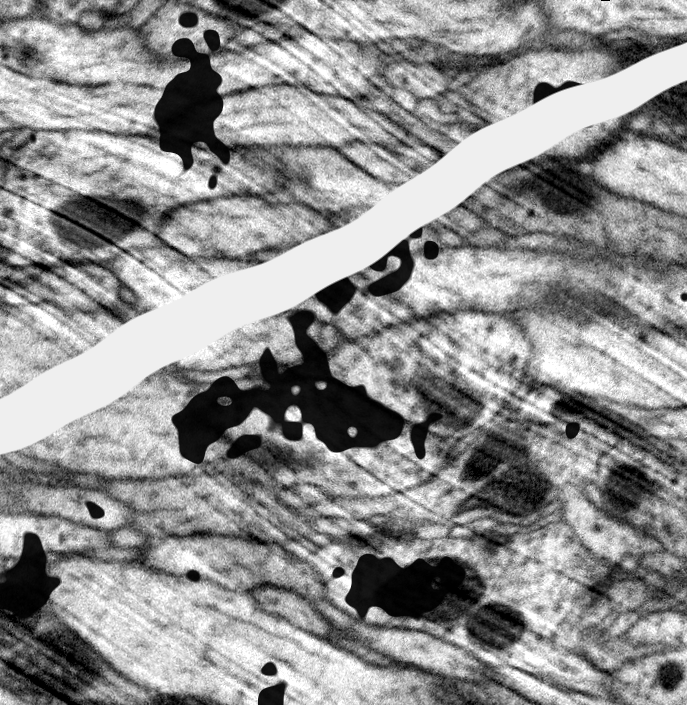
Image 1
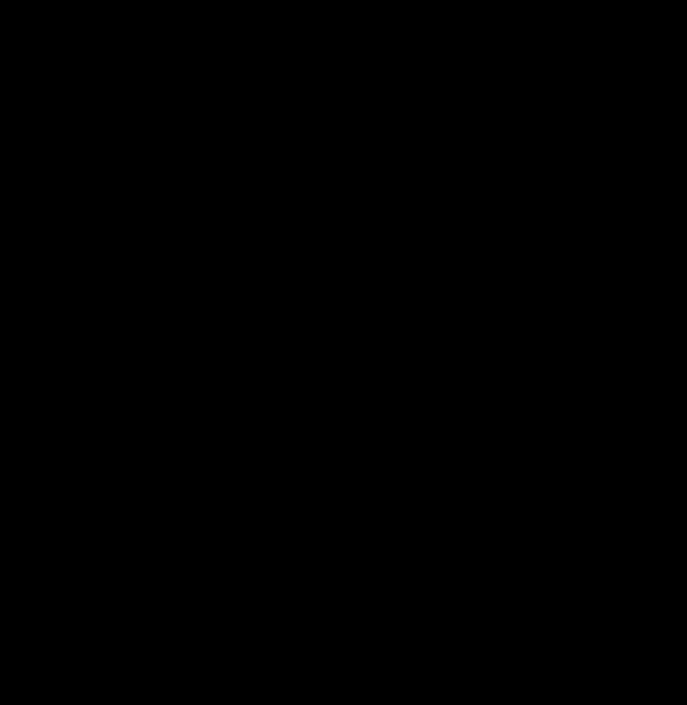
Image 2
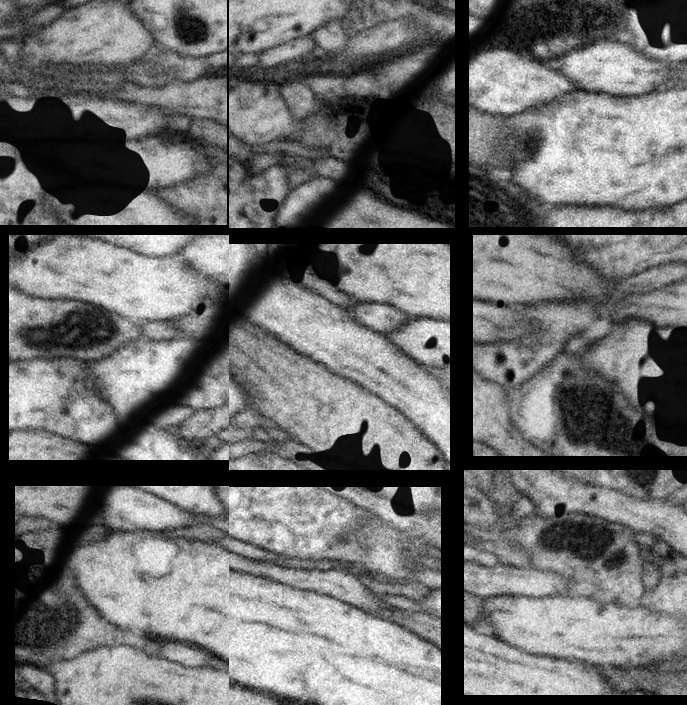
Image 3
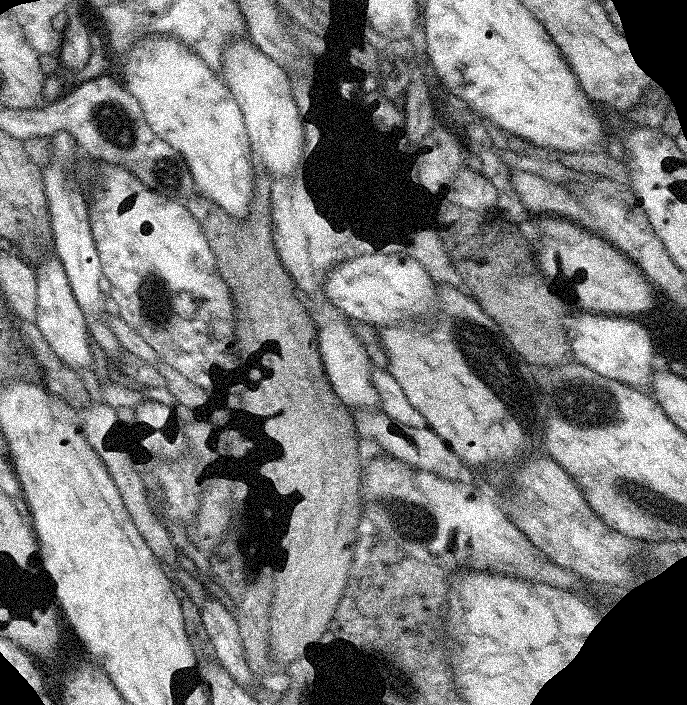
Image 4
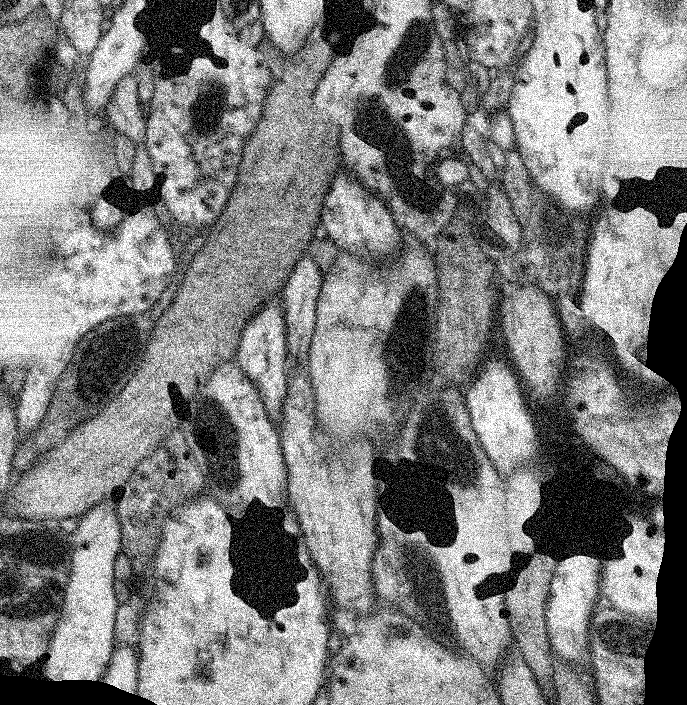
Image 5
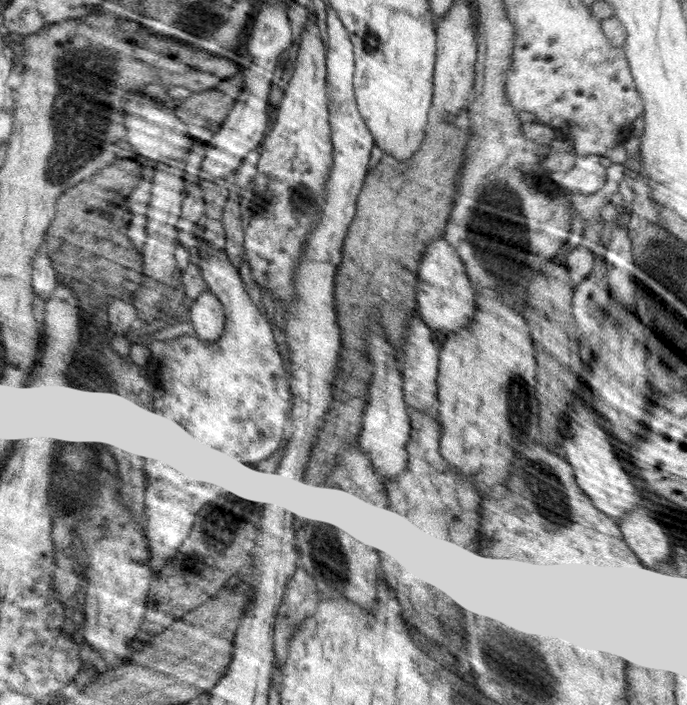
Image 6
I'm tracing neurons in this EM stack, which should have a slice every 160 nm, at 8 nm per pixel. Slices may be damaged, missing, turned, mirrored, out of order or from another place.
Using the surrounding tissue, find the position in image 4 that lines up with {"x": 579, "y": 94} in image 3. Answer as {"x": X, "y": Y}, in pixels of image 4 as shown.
{"x": 668, "y": 422}

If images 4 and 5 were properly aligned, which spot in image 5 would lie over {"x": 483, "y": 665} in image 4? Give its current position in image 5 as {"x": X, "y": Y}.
{"x": 194, "y": 620}

